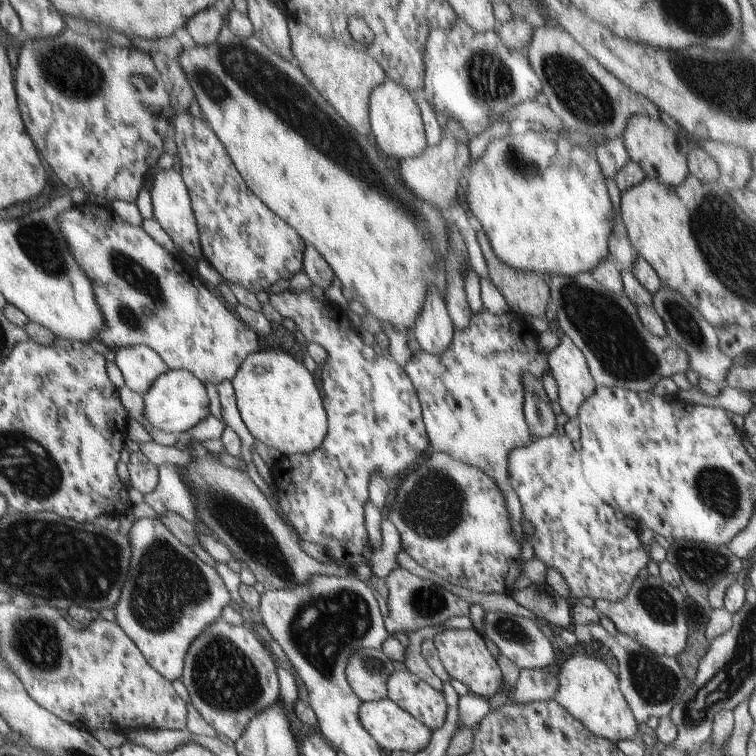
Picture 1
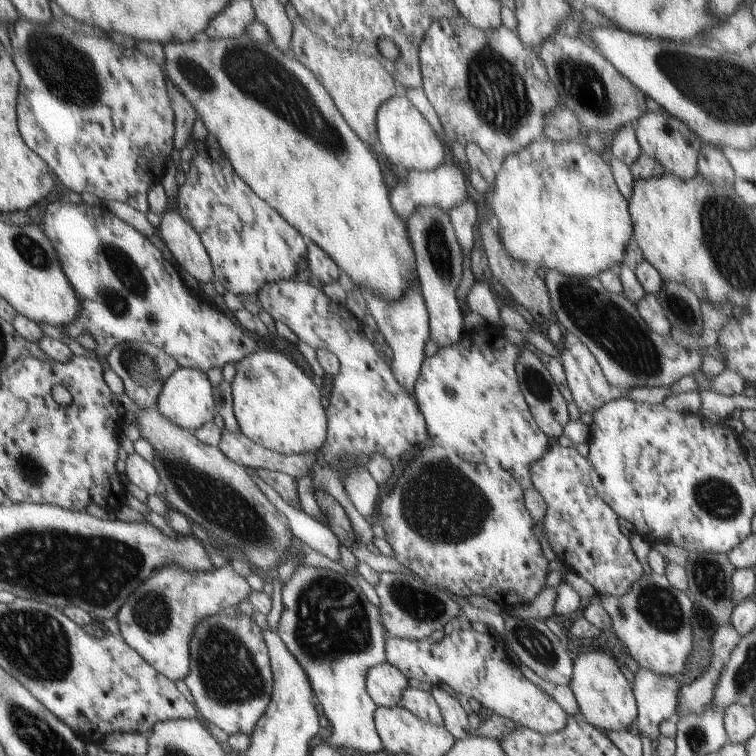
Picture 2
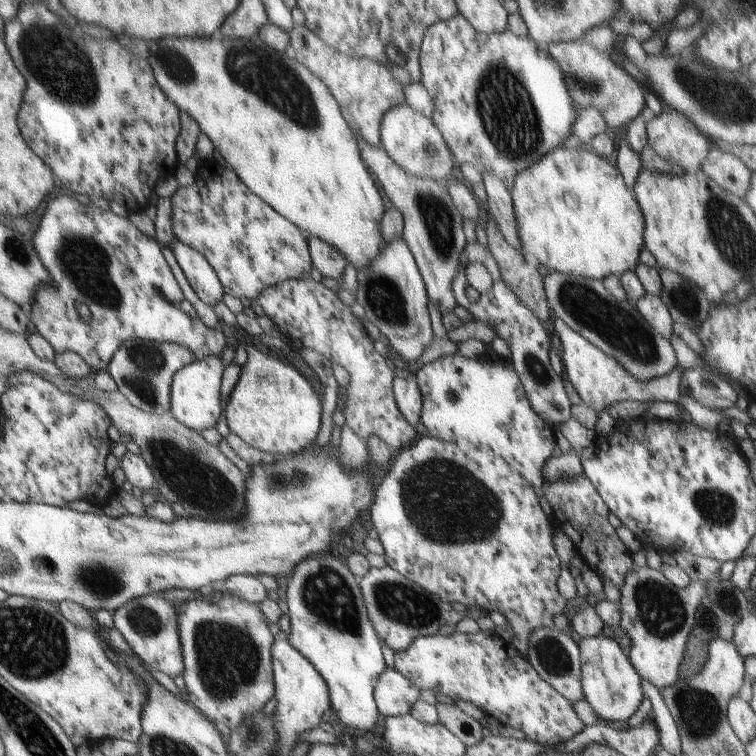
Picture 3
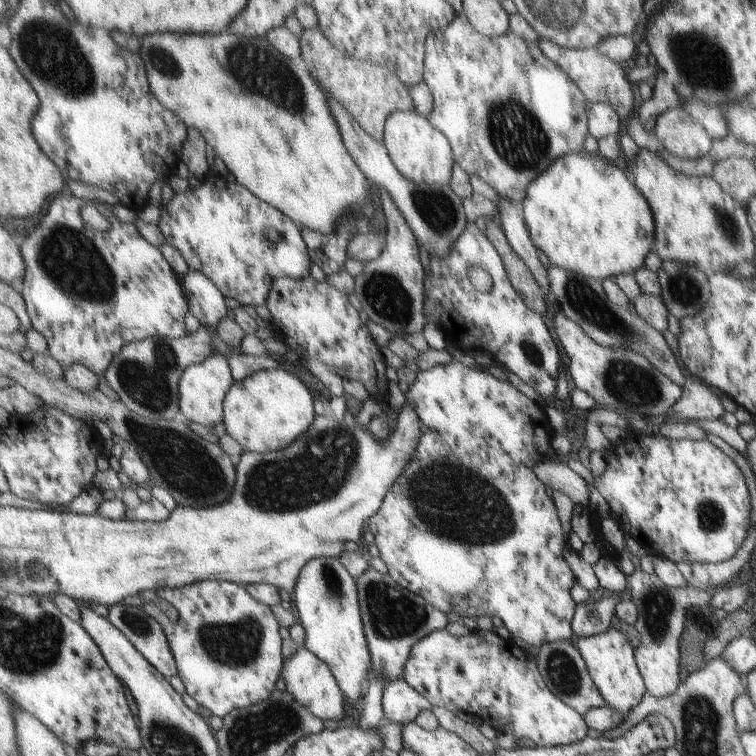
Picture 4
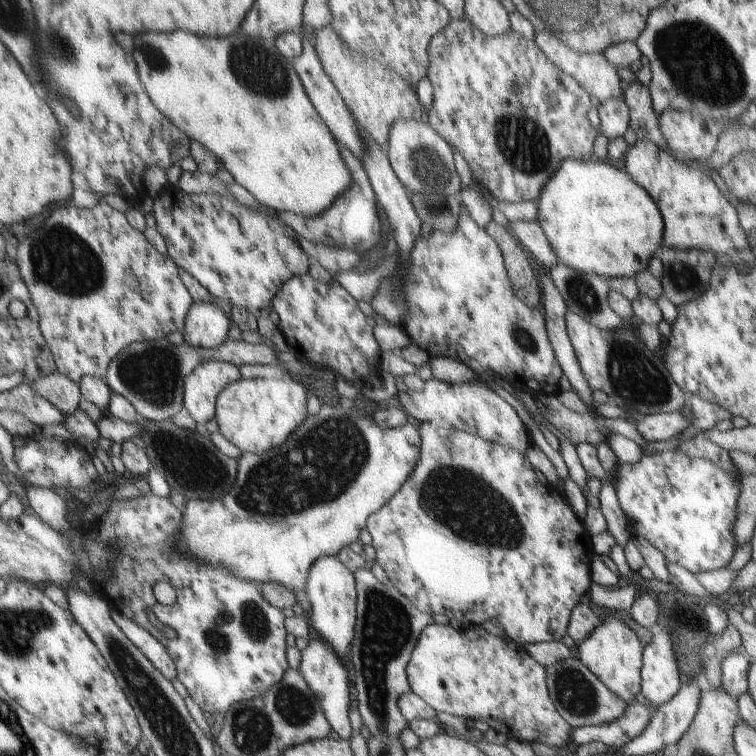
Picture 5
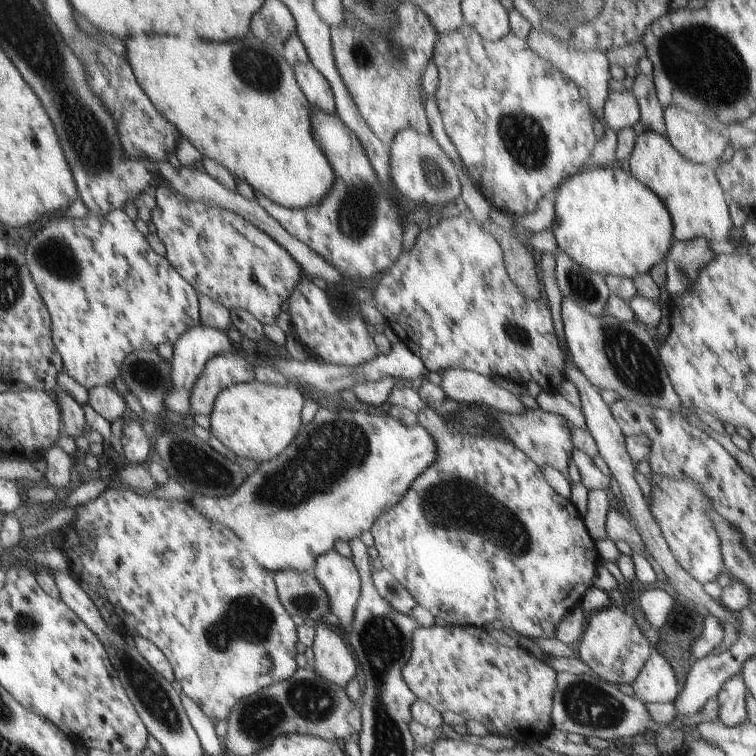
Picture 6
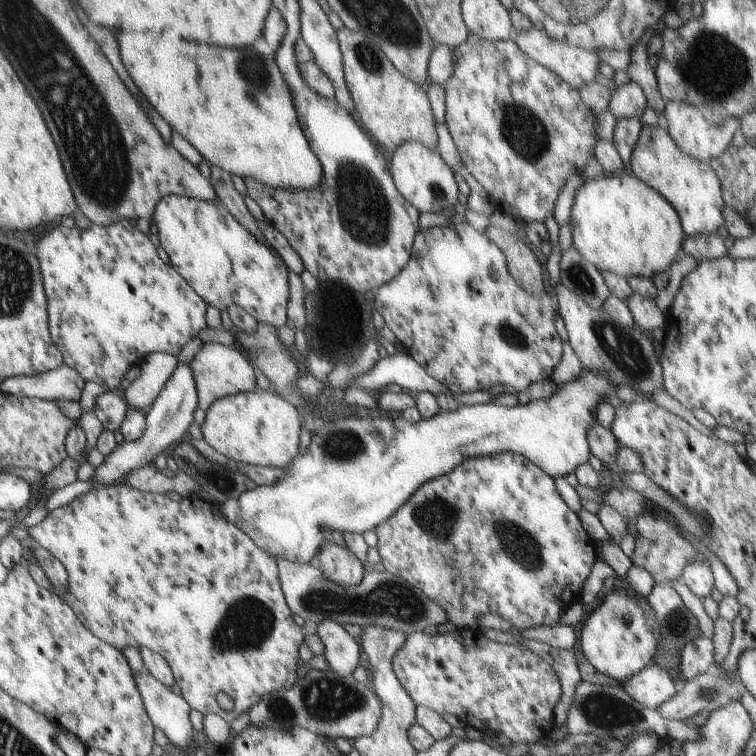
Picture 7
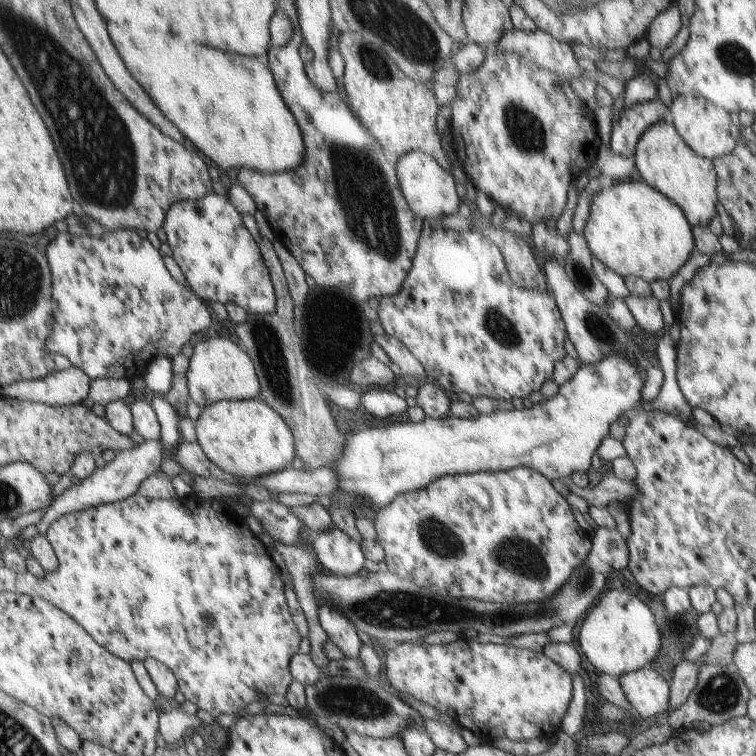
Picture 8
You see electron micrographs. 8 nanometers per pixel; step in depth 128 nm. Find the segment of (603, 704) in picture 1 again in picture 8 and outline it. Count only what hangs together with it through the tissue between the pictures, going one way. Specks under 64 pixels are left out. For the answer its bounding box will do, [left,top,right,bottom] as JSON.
[578,587,660,679]

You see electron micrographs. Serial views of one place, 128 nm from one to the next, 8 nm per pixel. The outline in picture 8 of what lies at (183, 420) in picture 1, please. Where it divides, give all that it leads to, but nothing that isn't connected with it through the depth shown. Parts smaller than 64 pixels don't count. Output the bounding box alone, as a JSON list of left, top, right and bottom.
[187,337,260,409]

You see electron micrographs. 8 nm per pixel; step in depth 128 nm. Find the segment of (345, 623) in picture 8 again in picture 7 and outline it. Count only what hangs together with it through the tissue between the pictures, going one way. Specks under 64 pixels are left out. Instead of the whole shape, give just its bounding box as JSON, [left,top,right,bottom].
[317,619,360,676]

